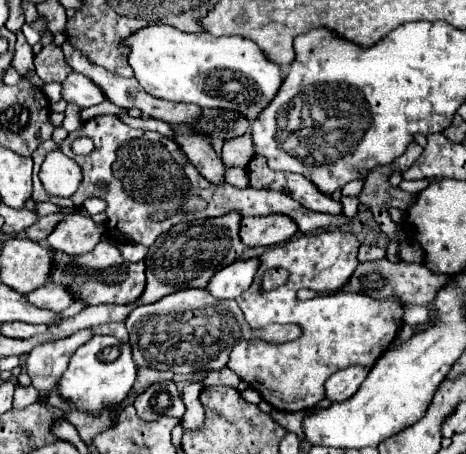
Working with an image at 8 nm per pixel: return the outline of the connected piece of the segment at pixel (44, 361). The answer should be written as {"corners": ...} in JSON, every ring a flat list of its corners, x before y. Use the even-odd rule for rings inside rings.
{"corners":[[80,330,64,340,40,344,28,354,28,374,40,394,40,402,44,402,44,396,58,386,58,380,64,374,68,360,76,352,76,348,86,344,92,336,92,330]]}

